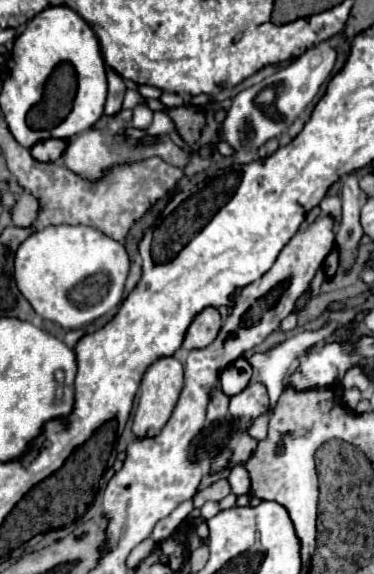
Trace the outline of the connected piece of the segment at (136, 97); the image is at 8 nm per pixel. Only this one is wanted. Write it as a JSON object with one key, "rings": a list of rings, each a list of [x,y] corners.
{"rings":[[[127,89],[124,94],[122,109],[134,109],[140,104],[145,105],[145,99],[138,92]]]}

